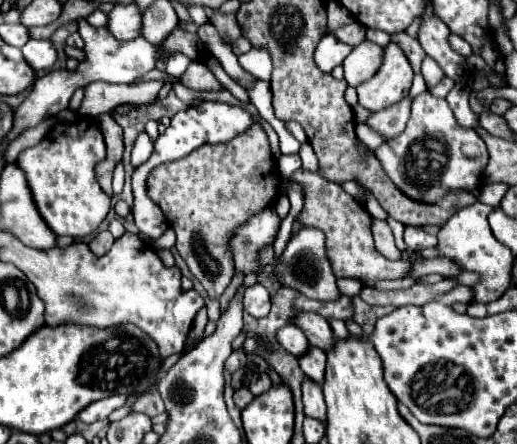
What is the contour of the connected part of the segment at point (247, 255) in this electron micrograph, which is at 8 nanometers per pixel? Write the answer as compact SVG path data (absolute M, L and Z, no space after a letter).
M265 207L259 215L253 215L245 225L235 229L235 235L229 239L229 249L232 251L233 259L235 259L235 273L261 273L261 265L259 265L259 251L267 245L273 245L277 231L279 231L279 215L275 213L275 207Z

